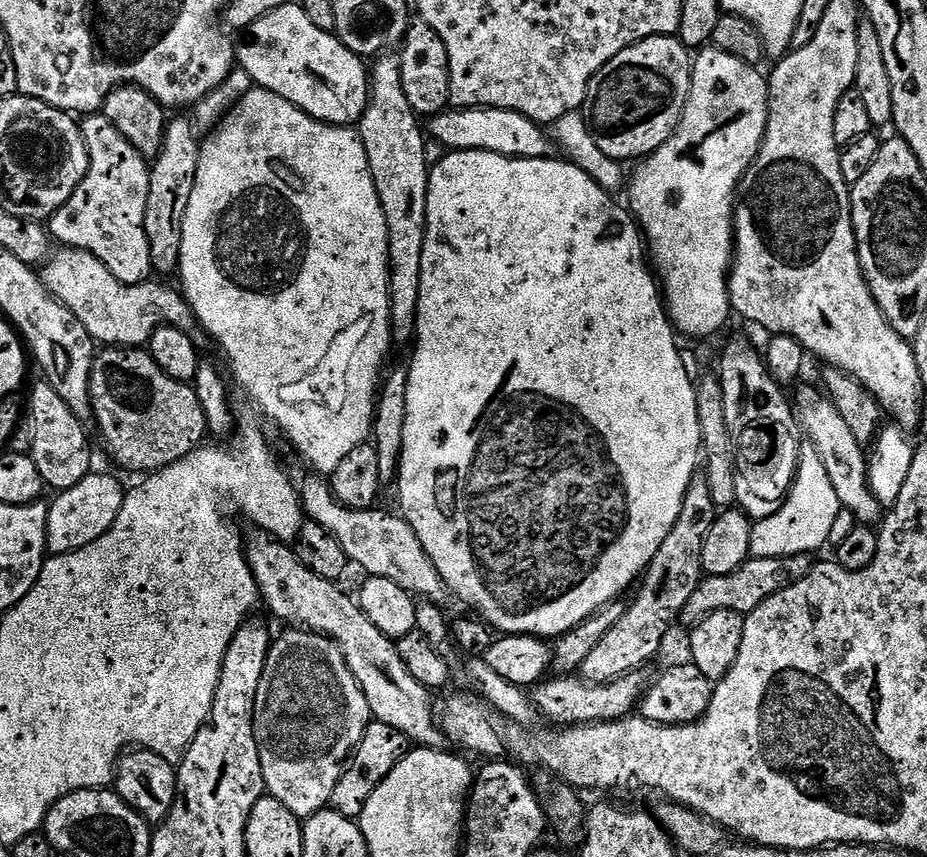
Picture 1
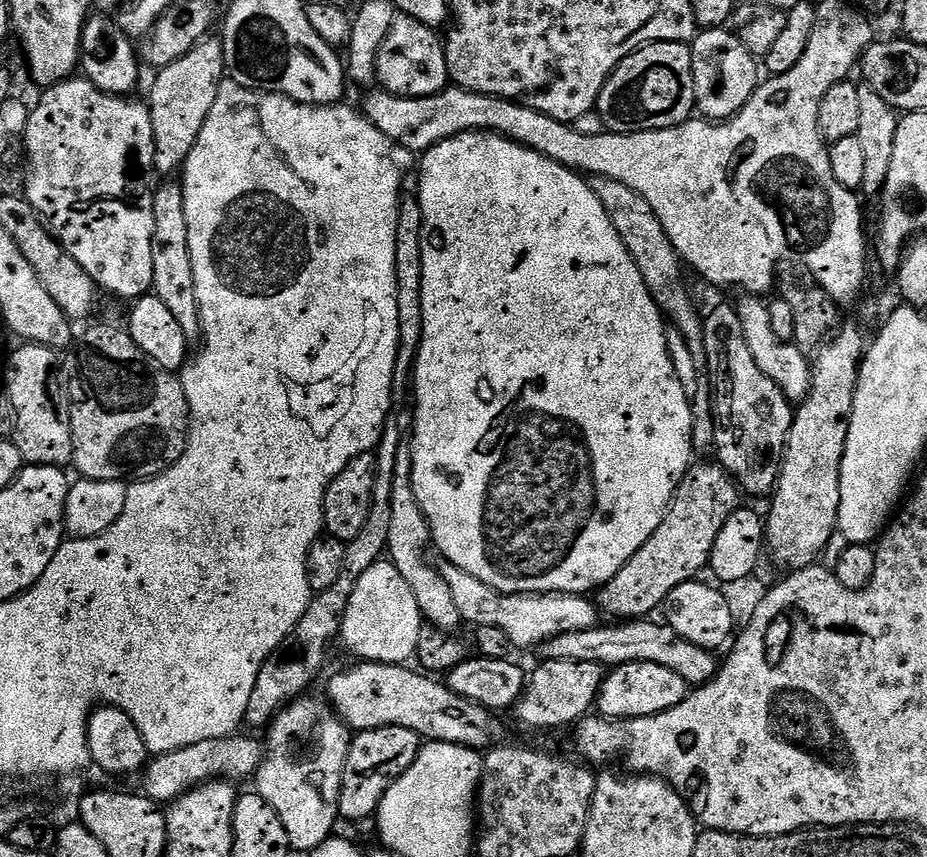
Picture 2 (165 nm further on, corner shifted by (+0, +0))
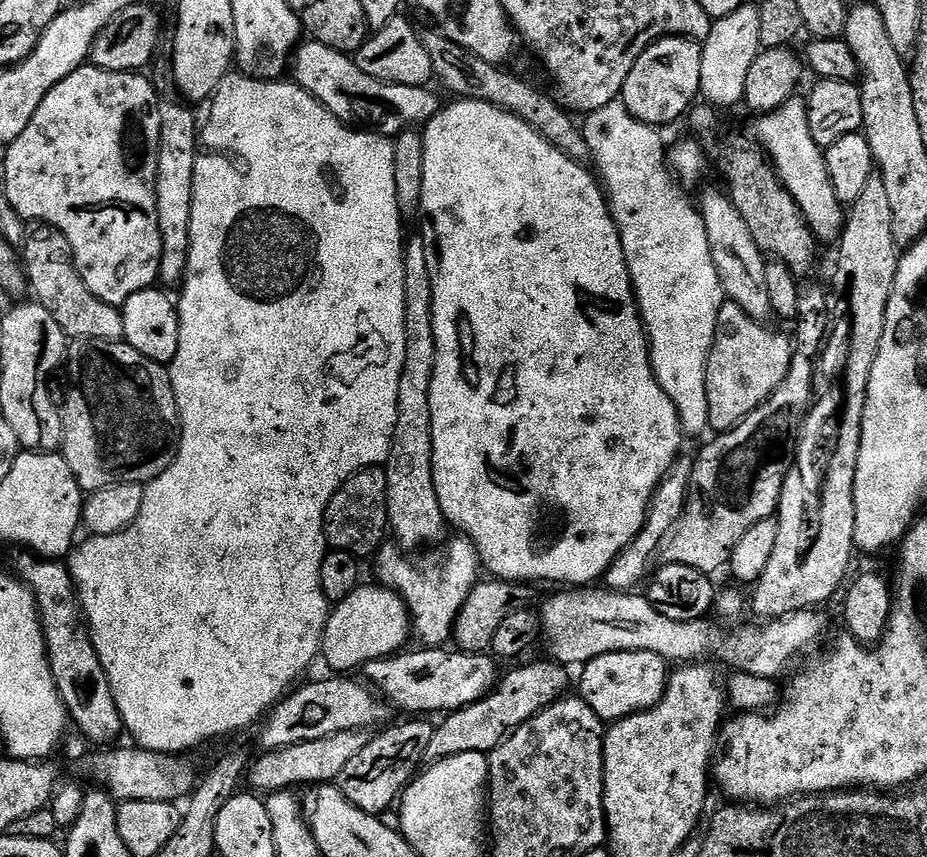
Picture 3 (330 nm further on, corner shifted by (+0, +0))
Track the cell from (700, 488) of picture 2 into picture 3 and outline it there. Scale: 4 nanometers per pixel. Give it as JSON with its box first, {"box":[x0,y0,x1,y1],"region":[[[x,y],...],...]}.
{"box":[660,284,830,574],"region":[[[804,284],[798,294],[798,314],[794,321],[794,351],[790,370],[782,382],[782,386],[762,406],[758,406],[750,415],[741,420],[729,432],[713,435],[712,441],[696,456],[688,478],[688,501],[684,503],[684,513],[678,522],[666,534],[660,544],[660,552],[664,564],[685,564],[699,572],[716,574],[716,571],[727,569],[730,558],[734,554],[734,546],[745,536],[746,530],[754,526],[754,522],[771,520],[775,517],[782,498],[782,486],[788,477],[788,471],[797,459],[796,435],[804,428],[804,419],[814,404],[814,388],[812,379],[816,372],[812,369],[812,359],[820,352],[824,344],[824,335],[830,325],[830,296],[816,284]]]}

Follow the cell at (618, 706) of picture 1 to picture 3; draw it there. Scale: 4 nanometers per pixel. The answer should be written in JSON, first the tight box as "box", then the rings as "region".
{"box":[362,646,498,714],"region":[[[420,646],[417,649],[417,652],[404,650],[380,660],[372,660],[362,668],[365,676],[363,679],[393,709],[401,708],[408,712],[404,714],[456,712],[487,696],[498,683],[498,664],[491,655],[483,652],[462,652],[448,646]]]}

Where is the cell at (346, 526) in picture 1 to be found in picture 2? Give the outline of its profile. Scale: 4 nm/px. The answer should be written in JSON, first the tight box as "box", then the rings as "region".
{"box":[438,559,598,650],"region":[[[441,559],[438,567],[442,578],[446,578],[450,590],[454,593],[454,603],[458,605],[461,621],[476,628],[498,626],[498,630],[510,634],[513,649],[536,650],[560,634],[597,627],[598,609],[587,595],[567,596],[564,592],[541,592],[531,596],[507,596],[505,592],[494,590],[494,586],[486,586],[486,582],[474,578],[474,574],[458,570],[458,566],[454,566],[448,560]]]}

